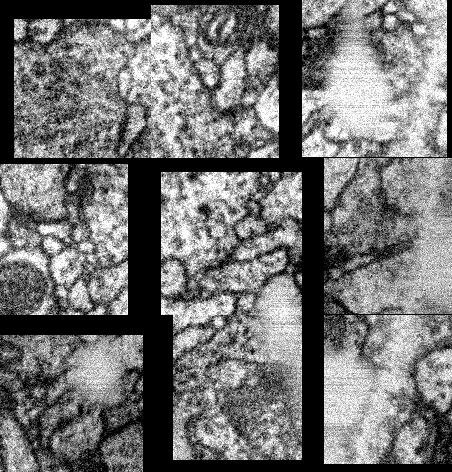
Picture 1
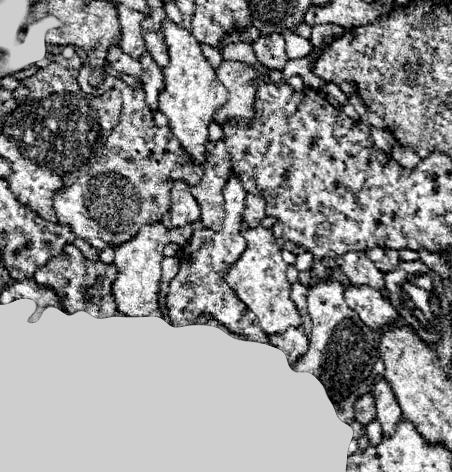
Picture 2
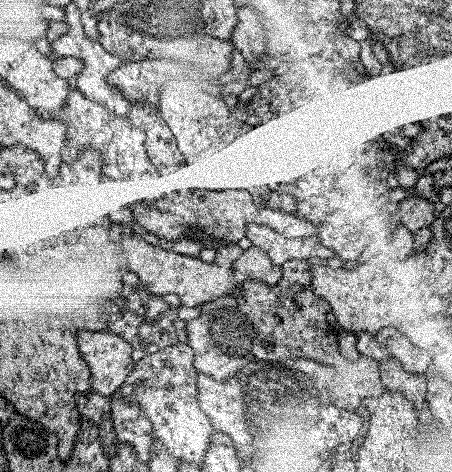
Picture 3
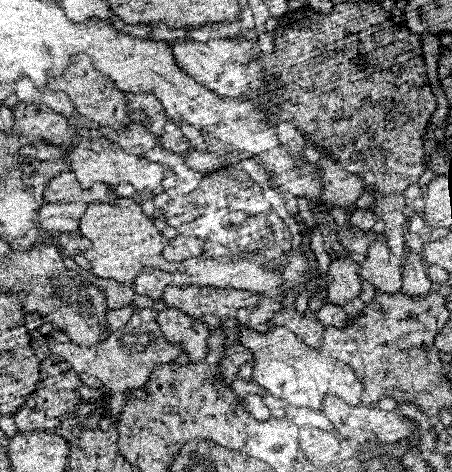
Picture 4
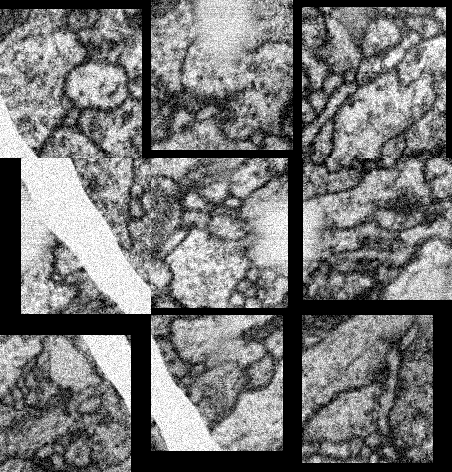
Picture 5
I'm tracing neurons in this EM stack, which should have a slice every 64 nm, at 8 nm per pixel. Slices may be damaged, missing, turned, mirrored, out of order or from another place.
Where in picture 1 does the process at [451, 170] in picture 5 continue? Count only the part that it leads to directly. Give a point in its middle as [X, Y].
[65, 267]

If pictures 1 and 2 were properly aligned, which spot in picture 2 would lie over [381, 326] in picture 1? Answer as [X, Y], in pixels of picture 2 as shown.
[95, 267]

